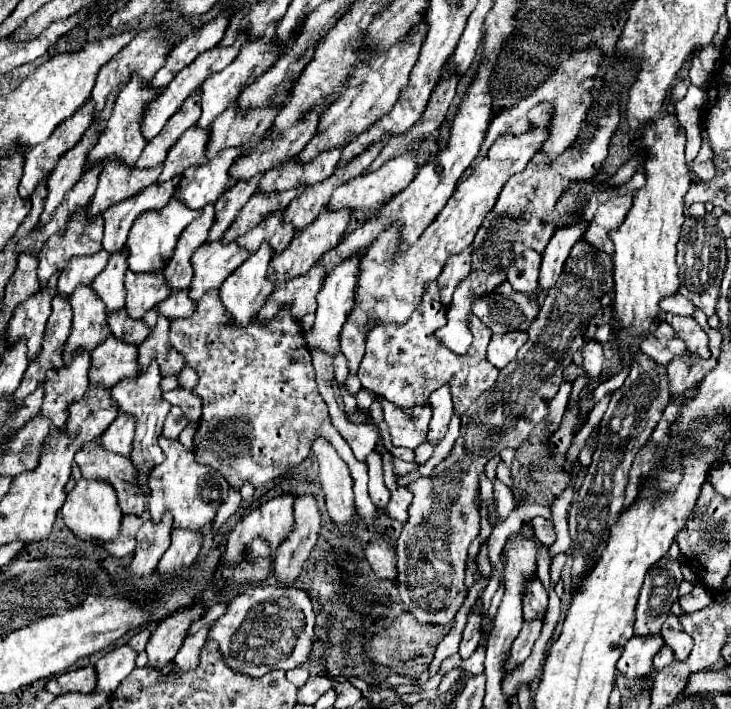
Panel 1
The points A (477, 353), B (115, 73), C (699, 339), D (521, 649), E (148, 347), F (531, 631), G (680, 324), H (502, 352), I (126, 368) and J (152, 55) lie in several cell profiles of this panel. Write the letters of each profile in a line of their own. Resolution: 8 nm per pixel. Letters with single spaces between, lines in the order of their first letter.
A
B J
C G
D F
E
H
I

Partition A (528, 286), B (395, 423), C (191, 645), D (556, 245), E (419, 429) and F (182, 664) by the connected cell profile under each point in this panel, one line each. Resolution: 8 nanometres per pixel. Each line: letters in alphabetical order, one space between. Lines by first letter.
A
B E
C F
D

